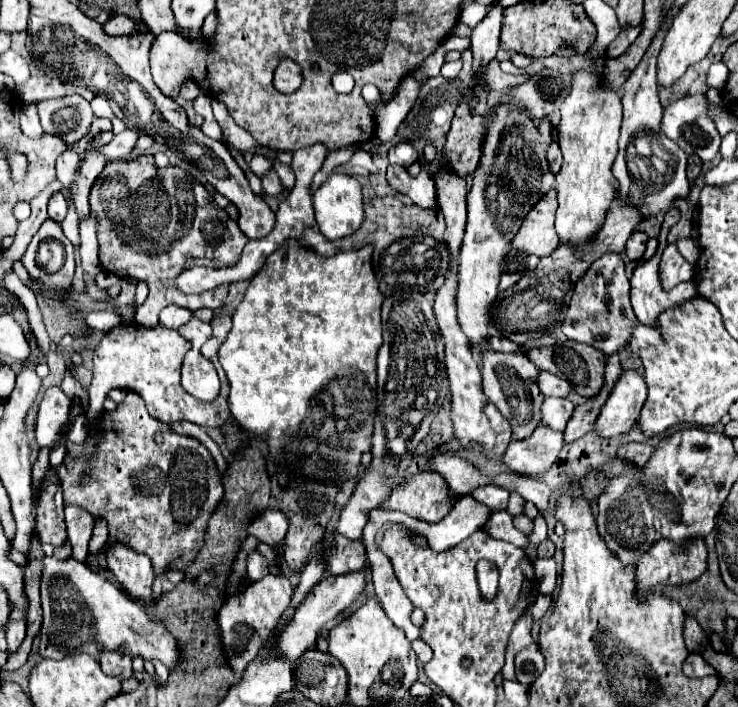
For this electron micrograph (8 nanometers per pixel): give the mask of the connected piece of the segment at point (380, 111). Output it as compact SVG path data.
M406 77L390 99L384 99L374 85L362 87L364 101L368 101L368 105L372 105L372 111L376 113L376 123L378 123L376 135L382 139L382 143L392 143L392 139L396 137L396 129L400 127L406 113L414 105L420 85L422 83L414 81L412 77Z

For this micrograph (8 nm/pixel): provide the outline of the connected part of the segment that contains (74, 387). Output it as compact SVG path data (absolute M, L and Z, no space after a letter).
M69 372L65 373L64 379L61 384L61 389L69 398L80 397L80 401L82 401L82 409L84 409L84 413L88 411L88 393L82 387L80 382L76 378L74 378L74 376Z

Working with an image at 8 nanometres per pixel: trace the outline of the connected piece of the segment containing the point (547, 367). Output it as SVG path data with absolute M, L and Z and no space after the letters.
M492 335L490 337L490 343L492 343L492 349L496 351L506 351L506 353L524 353L532 359L532 363L540 369L540 371L548 371L548 373L554 373L556 377L564 377L572 389L582 395L582 397L594 397L598 395L602 383L604 383L604 367L606 367L606 355L586 343L578 343L578 341L564 341L562 345L550 345L550 347L522 347L506 337L498 337L498 335Z

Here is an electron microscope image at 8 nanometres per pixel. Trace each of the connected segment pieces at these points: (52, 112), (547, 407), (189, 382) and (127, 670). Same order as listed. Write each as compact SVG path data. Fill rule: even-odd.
M80 95L38 101L36 109L44 131L56 133L56 137L64 137L66 145L80 141L90 129L94 117L90 103Z
M546 397L542 403L542 423L548 425L550 429L564 431L572 413L574 413L574 405L570 399Z
M192 349L188 351L186 363L182 363L182 387L200 401L212 401L220 391L216 369L200 351Z
M104 651L100 657L98 657L100 665L102 665L102 671L106 675L112 675L112 677L118 677L118 679L128 679L132 677L132 657L128 657L126 653L122 651Z

